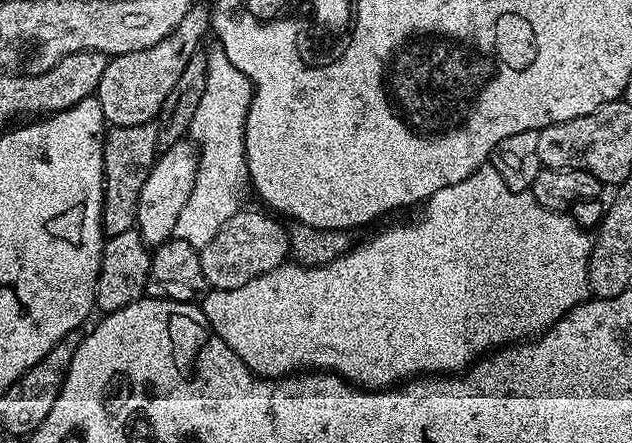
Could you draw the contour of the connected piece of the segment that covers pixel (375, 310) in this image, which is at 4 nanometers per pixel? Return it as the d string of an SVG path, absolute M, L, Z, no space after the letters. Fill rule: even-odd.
M491 163L481 164L477 172L462 178L460 182L442 186L442 190L423 201L420 210L417 220L409 224L392 224L374 233L369 240L362 241L357 248L356 245L349 247L344 255L336 256L325 264L285 262L237 288L214 288L205 292L202 307L210 326L218 338L222 338L222 342L226 342L226 346L230 346L230 350L234 350L234 354L238 354L238 358L242 358L242 362L246 362L248 369L257 377L283 378L301 370L323 370L335 372L353 386L383 390L421 374L459 373L493 350L535 338L557 324L575 304L584 303L589 295L588 255L592 252L593 237L571 215L543 208L532 197L531 191L513 192Z

